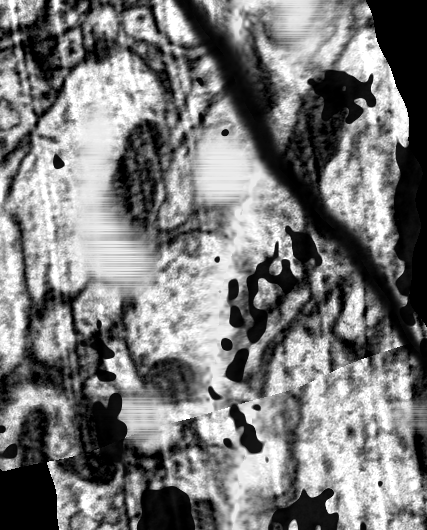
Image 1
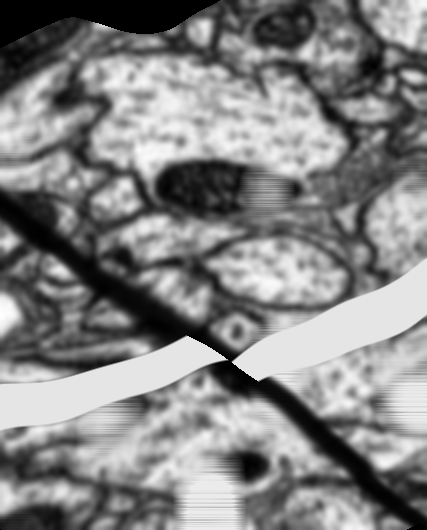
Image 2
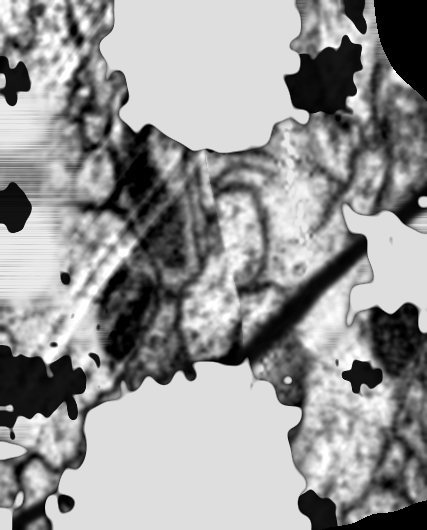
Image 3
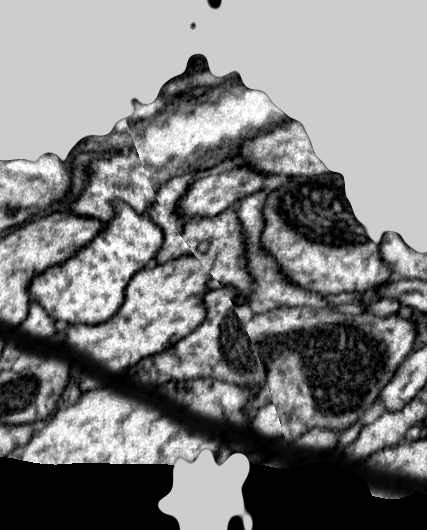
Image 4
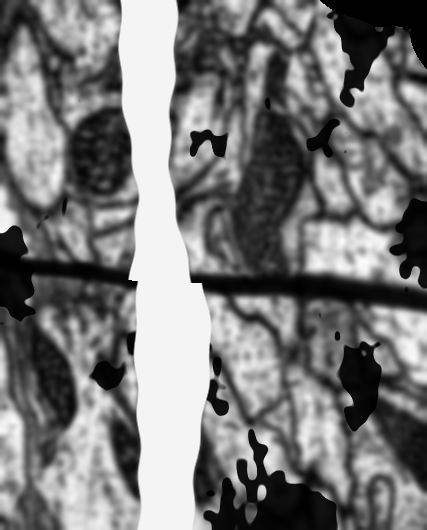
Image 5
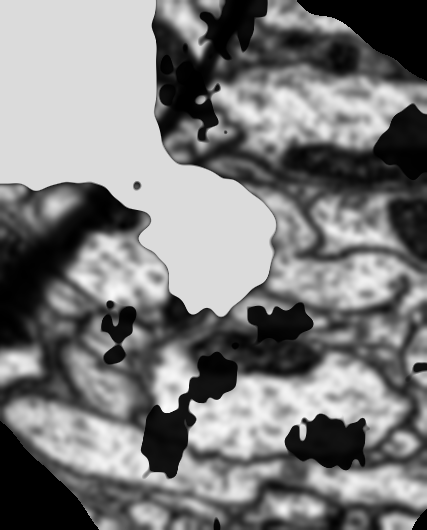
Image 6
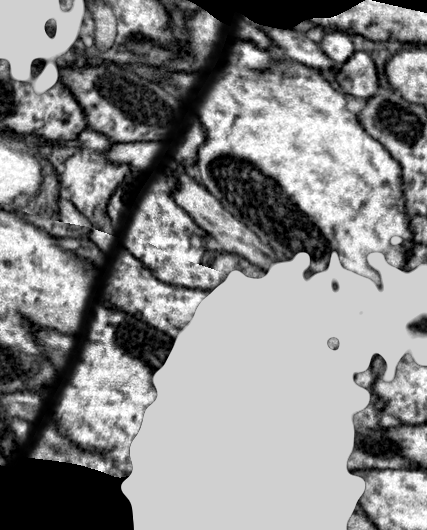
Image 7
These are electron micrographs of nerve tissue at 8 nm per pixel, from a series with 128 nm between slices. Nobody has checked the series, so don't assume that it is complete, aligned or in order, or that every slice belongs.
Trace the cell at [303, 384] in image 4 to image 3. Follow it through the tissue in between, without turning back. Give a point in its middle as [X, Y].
[147, 134]

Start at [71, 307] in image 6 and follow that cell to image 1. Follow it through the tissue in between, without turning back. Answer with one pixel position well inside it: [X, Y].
[120, 368]

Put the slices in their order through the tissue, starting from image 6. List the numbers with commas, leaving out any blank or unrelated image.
6, 1, 7, 2, 3, 5, 4

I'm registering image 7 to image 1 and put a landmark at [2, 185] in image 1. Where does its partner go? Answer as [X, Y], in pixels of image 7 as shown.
[362, 119]

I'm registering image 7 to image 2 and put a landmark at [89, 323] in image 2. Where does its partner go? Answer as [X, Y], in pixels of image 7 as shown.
[86, 254]

